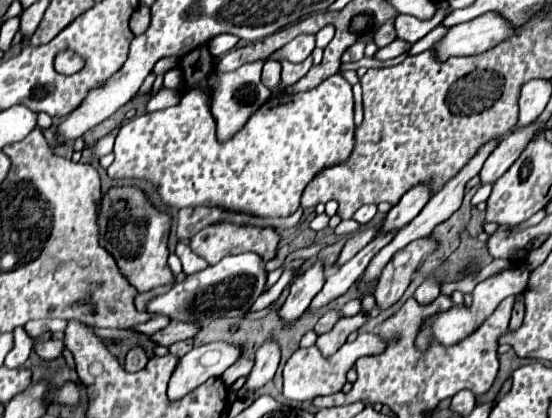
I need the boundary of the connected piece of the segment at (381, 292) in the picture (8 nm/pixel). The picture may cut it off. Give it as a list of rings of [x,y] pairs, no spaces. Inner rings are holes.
[[[427,237],[427,239],[409,243],[405,249],[397,251],[391,257],[391,261],[381,271],[381,277],[379,277],[379,281],[375,285],[375,293],[373,293],[379,311],[389,309],[403,297],[405,289],[411,283],[413,271],[419,267],[423,257],[433,253],[435,247],[437,247],[437,241],[433,237]]]

